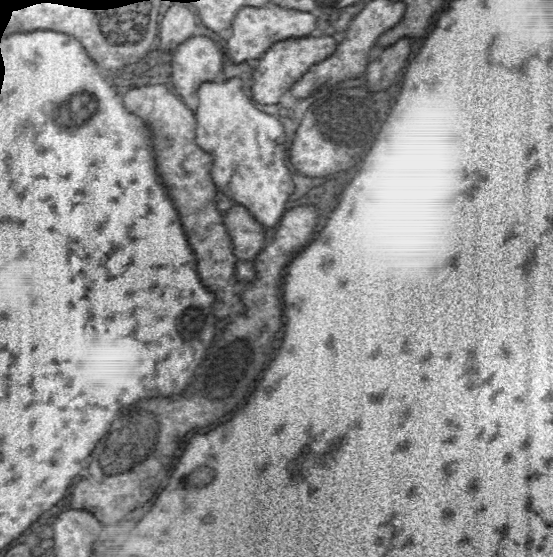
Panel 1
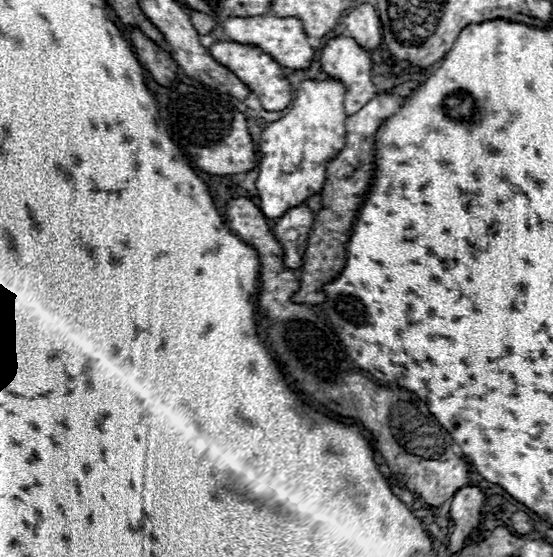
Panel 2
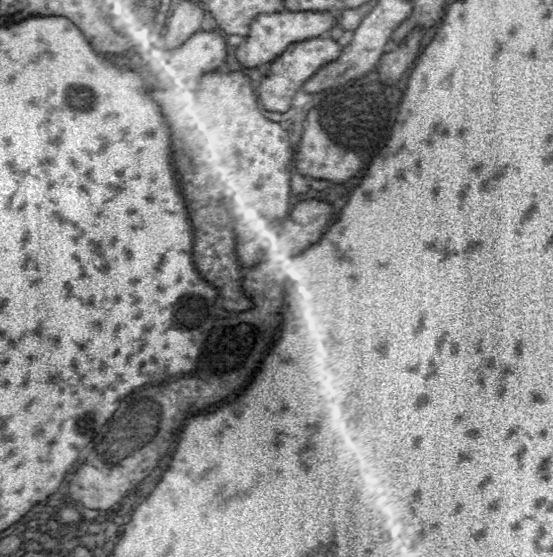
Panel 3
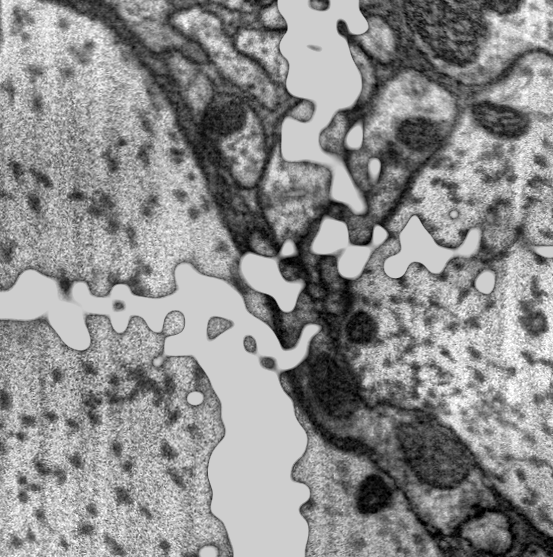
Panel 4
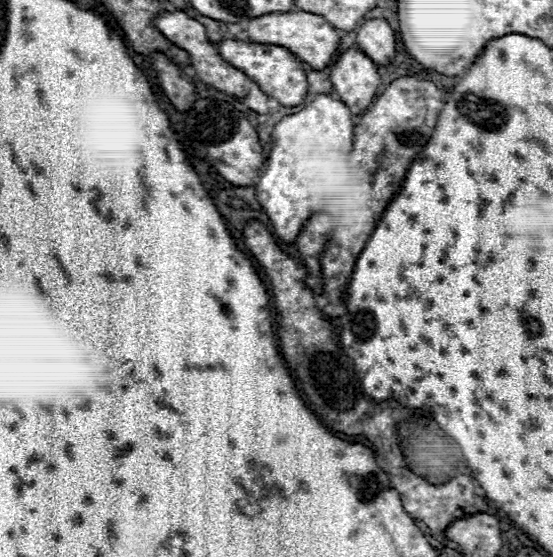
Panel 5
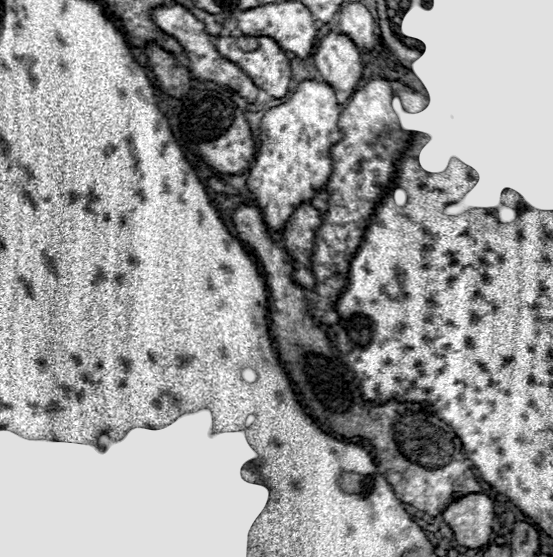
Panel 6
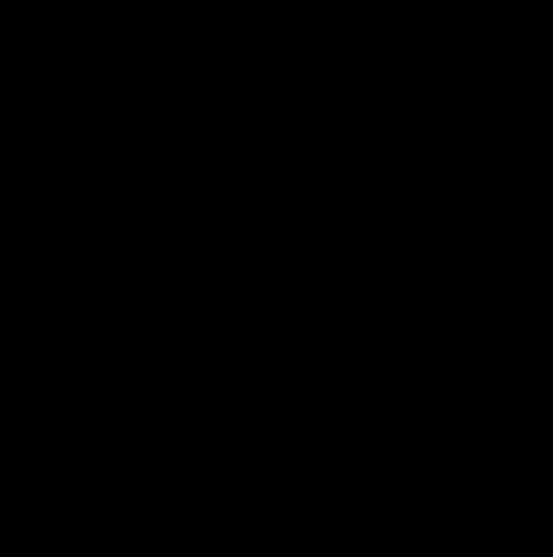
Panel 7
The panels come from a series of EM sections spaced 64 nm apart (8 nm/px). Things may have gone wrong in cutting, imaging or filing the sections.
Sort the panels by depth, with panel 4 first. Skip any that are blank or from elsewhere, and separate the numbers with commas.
4, 5, 6, 1, 2, 3

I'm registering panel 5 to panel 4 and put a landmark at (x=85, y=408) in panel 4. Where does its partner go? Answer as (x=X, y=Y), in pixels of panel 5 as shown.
(x=82, y=404)

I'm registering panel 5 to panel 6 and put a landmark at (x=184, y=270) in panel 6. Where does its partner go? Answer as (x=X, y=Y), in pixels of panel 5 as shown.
(x=187, y=274)

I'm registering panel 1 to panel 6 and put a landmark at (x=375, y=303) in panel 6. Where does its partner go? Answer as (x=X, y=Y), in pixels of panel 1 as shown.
(x=175, y=297)

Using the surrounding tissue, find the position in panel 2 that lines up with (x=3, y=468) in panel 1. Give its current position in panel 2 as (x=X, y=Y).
(x=537, y=448)

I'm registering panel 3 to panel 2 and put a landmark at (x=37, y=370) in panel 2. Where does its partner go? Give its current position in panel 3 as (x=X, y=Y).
(x=533, y=371)

